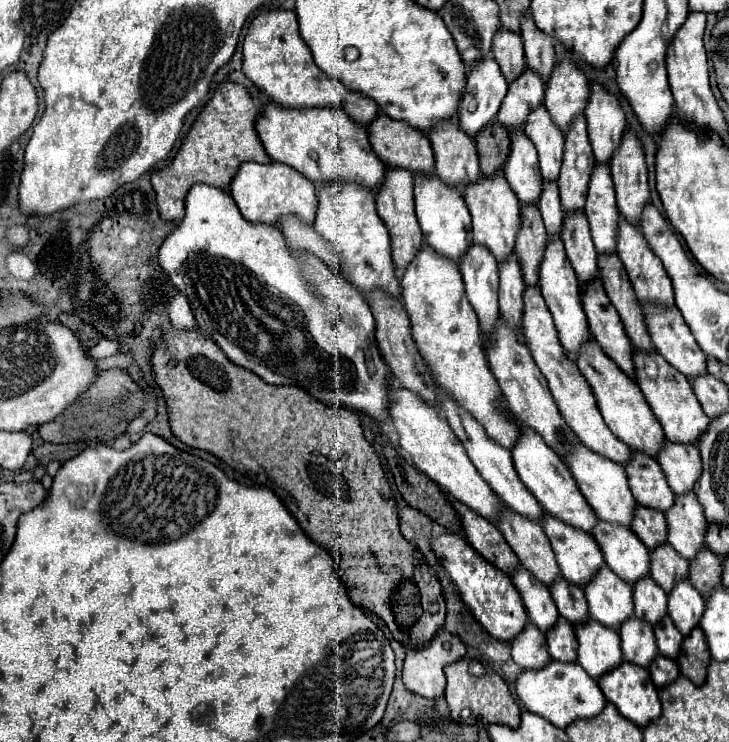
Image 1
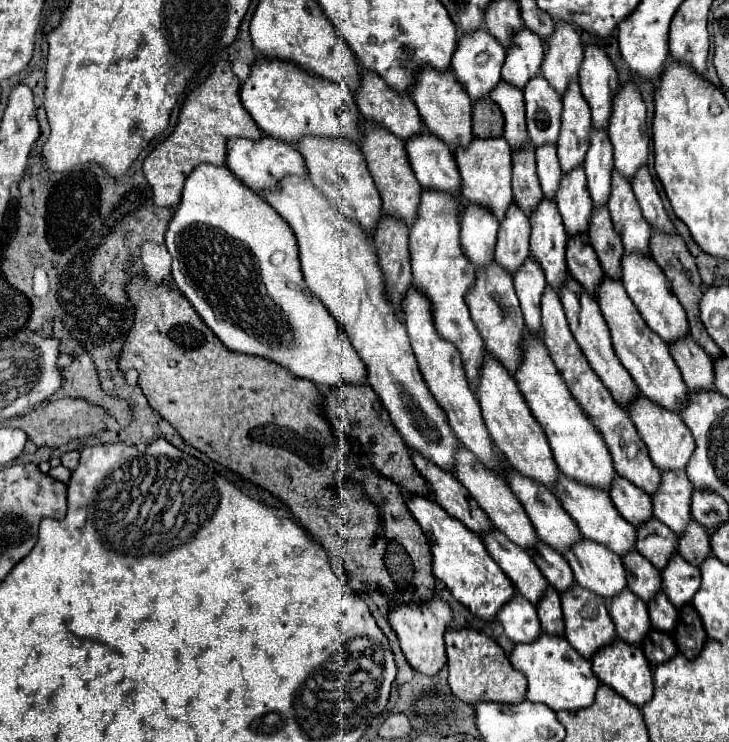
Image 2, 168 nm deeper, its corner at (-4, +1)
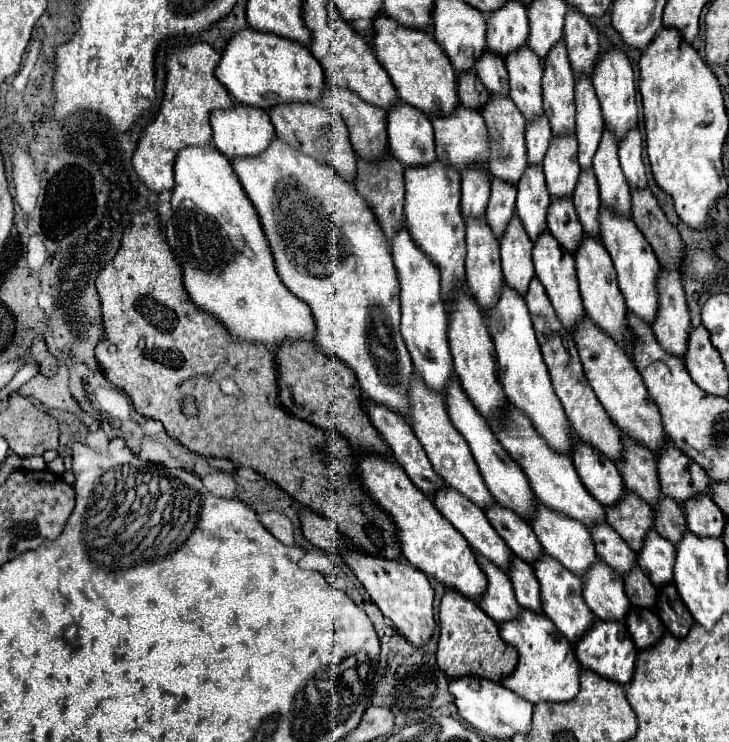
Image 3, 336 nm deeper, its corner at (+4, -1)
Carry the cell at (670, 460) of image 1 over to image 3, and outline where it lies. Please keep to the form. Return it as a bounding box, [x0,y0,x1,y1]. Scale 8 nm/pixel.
[574,317,668,453]

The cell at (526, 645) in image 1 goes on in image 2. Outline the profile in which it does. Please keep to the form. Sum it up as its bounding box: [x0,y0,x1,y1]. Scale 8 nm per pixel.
[496,591,542,643]

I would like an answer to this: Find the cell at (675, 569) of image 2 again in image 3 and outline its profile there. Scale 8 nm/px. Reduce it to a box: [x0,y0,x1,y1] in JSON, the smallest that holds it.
[638,529,676,587]

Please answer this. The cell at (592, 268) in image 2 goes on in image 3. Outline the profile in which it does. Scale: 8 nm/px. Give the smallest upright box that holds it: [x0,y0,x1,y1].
[548,199,584,253]

